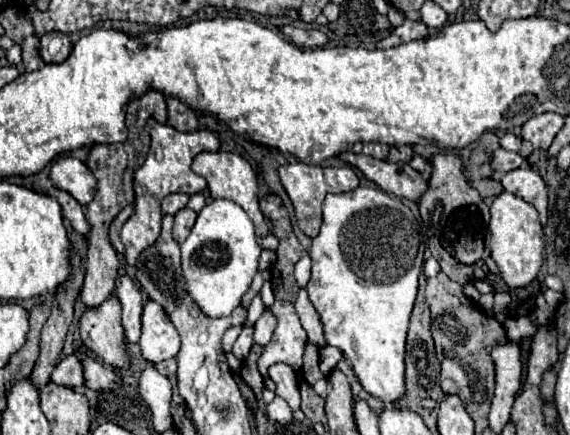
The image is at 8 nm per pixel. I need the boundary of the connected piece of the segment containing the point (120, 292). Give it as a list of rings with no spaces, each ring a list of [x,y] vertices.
[[[121,275],[119,285],[115,289],[115,295],[121,301],[123,327],[127,333],[127,341],[137,343],[139,335],[141,335],[141,313],[143,313],[141,289],[129,275]]]

